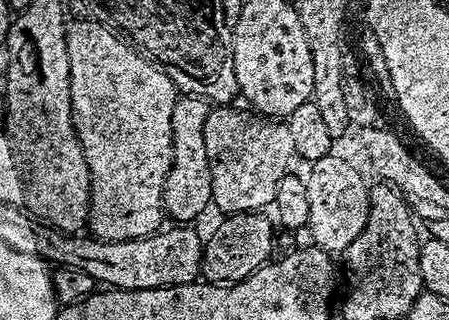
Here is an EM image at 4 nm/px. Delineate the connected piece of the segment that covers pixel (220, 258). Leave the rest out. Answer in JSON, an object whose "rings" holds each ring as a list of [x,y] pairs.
{"rings":[[[265,213],[231,214],[221,219],[222,223],[205,239],[202,247],[201,277],[215,284],[229,284],[244,280],[252,272],[271,261],[274,250],[273,221],[265,218]]]}

